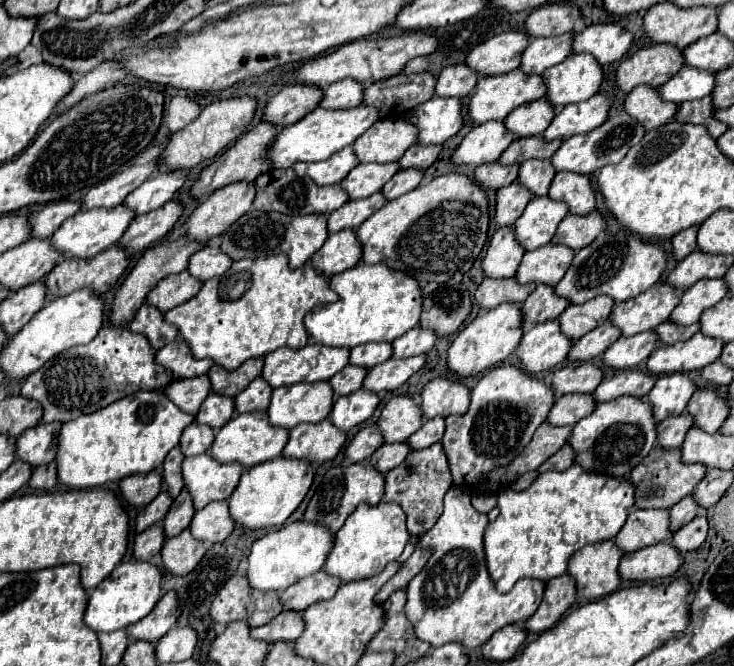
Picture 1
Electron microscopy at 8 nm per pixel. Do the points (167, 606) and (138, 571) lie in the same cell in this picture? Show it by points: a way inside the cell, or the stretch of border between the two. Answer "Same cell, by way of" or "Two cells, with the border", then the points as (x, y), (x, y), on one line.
Two cells, with the border (125, 629), (127, 626), (135, 624), (135, 622), (140, 622), (147, 614), (150, 614), (163, 594)

